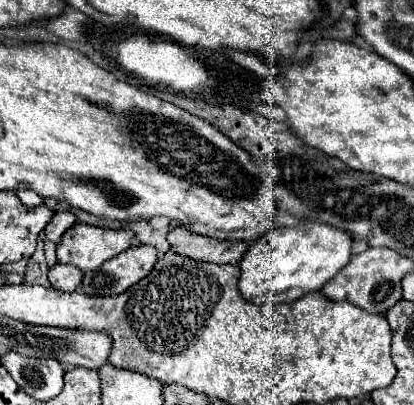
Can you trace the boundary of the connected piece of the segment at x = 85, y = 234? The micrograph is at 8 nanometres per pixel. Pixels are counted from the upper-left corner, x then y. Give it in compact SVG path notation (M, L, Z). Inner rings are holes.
M75 223L57 245L57 261L71 263L81 271L93 271L121 251L139 245L131 229L105 229Z

